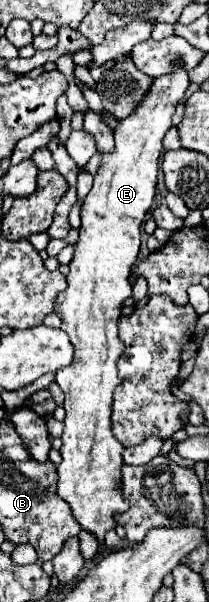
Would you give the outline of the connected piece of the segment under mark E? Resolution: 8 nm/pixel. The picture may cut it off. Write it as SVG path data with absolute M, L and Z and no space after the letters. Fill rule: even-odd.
M180 60L174 62L174 70L166 76L154 78L146 96L142 102L134 108L134 112L118 120L118 126L114 128L114 140L116 148L114 154L104 154L100 168L94 176L94 186L84 198L82 204L82 226L80 226L80 238L74 246L74 258L70 262L70 274L68 288L58 294L56 298L56 314L62 320L62 330L70 336L70 342L76 350L74 362L70 366L64 366L56 372L56 382L64 392L64 434L62 434L62 462L58 466L58 496L66 500L72 508L74 518L78 524L94 534L100 544L104 544L104 536L108 530L116 528L116 514L122 514L128 510L128 500L122 494L122 452L124 446L116 440L112 432L112 392L122 382L118 378L116 362L124 350L120 338L118 338L118 318L120 310L126 298L132 294L130 284L130 270L138 258L140 252L140 224L146 216L146 212L152 206L154 192L156 192L156 176L158 176L158 158L162 152L162 138L172 128L172 114L176 110L176 104L184 98L186 88L190 86L188 70L182 66Z

